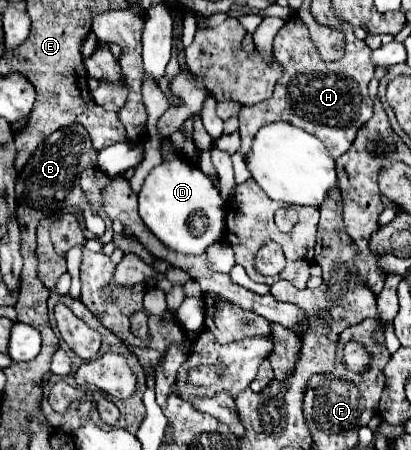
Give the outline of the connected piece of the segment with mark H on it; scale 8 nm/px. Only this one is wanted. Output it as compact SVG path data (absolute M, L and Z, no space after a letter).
M293 16L277 32L273 42L273 56L283 66L283 76L275 84L275 92L269 100L263 100L255 106L243 106L239 112L239 134L241 134L241 154L245 156L251 150L257 130L265 124L283 120L297 128L307 130L317 136L333 158L339 158L353 144L357 130L373 116L373 100L369 98L367 84L373 78L375 66L369 56L371 50L363 40L357 40L353 26L345 20L339 20L339 28L345 32L347 50L345 56L337 62L323 62L309 40L307 28L303 22Z

